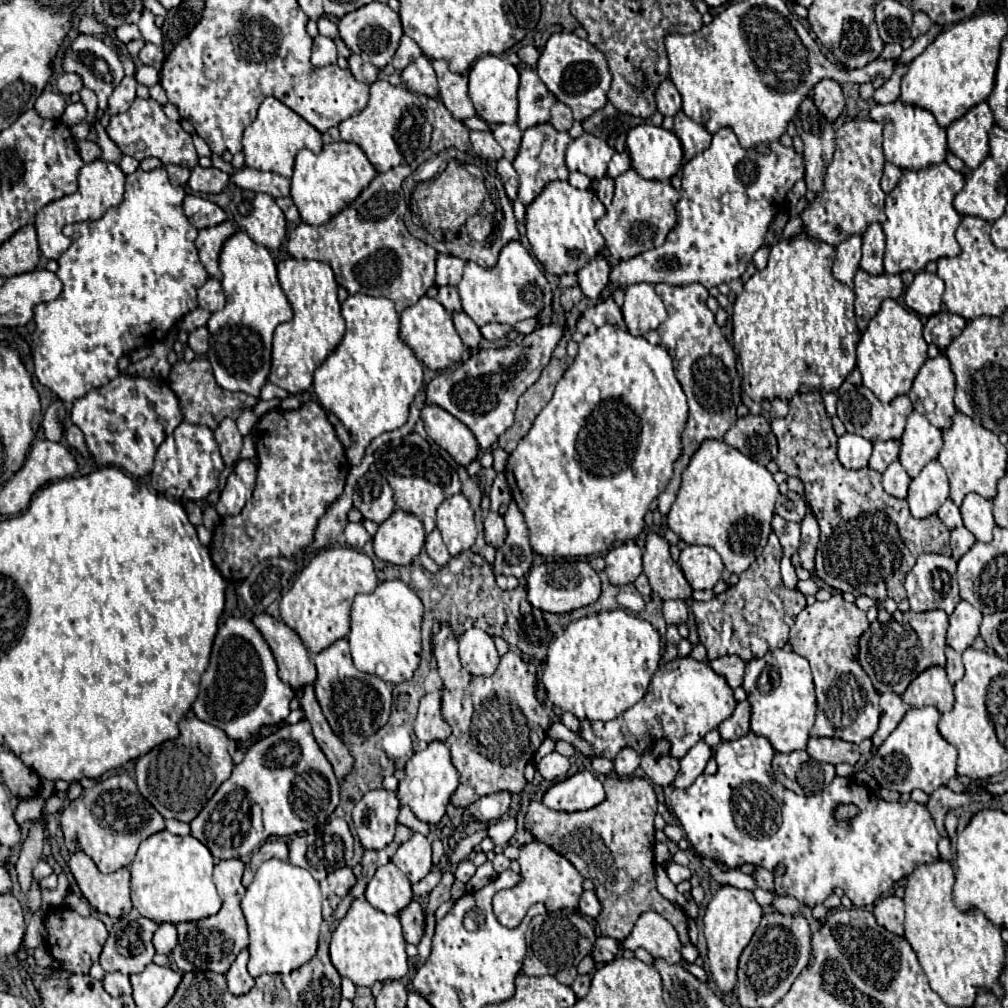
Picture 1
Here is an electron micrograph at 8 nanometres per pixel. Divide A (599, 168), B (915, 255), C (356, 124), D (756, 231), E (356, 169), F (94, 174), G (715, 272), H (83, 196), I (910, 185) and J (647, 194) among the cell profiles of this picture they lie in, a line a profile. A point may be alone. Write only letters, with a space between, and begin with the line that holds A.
A
B I
C
D G
E
F H
J

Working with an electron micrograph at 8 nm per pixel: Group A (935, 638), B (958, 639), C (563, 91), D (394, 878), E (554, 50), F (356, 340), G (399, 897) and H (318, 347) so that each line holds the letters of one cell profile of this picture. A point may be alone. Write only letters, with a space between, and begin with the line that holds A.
A
B
C E
D G
F
H

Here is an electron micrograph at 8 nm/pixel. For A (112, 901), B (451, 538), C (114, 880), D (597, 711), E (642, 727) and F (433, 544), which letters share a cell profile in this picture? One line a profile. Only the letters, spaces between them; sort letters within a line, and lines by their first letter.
A C
B
D
E
F

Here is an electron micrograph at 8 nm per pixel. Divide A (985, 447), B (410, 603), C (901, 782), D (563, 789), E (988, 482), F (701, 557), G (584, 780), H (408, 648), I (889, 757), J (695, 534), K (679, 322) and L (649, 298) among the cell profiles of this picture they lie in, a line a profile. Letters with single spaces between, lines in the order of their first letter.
A E
B H
C I
D G
F
J
K
L

